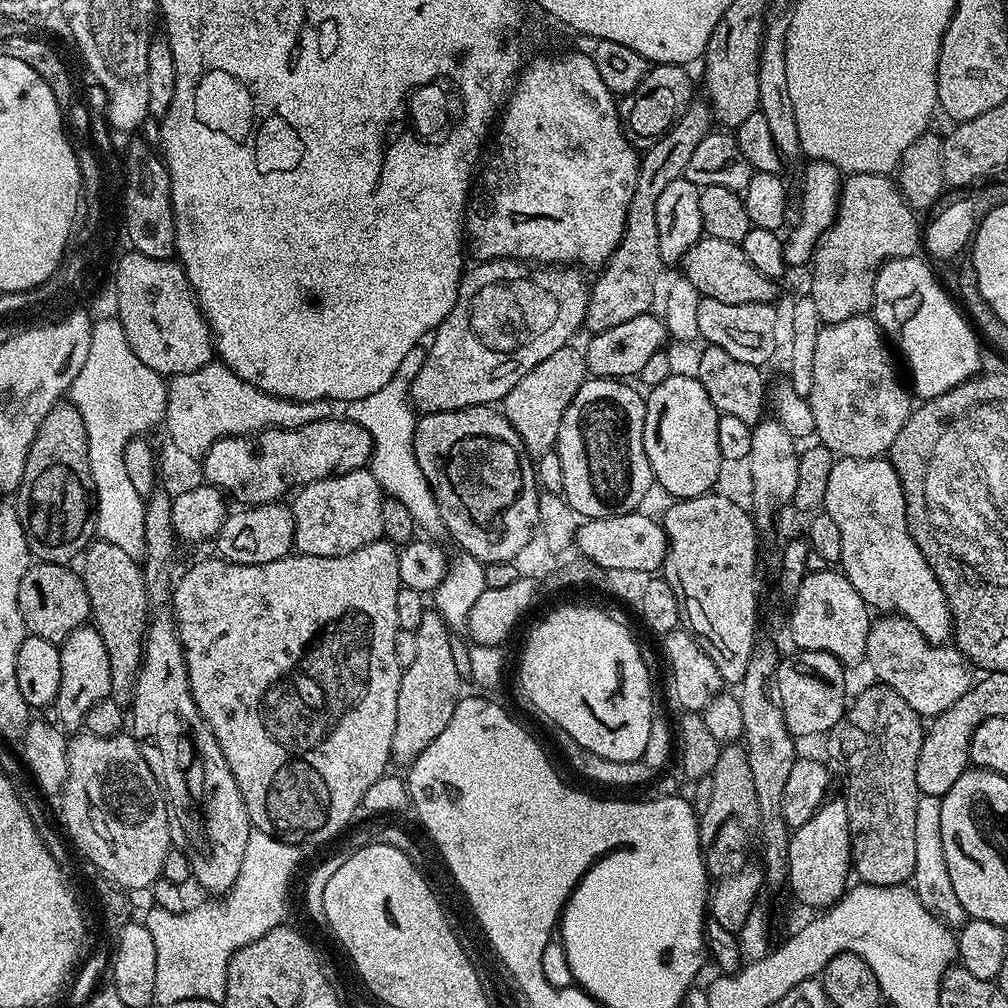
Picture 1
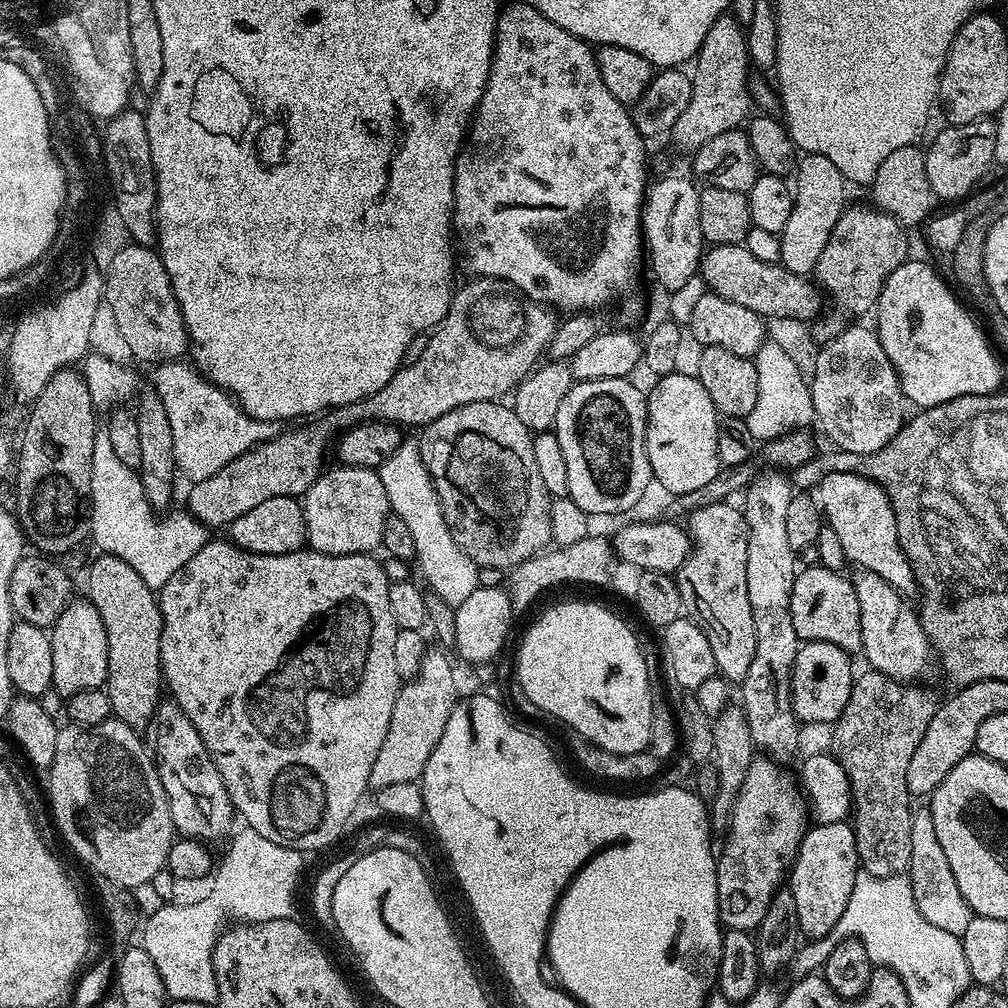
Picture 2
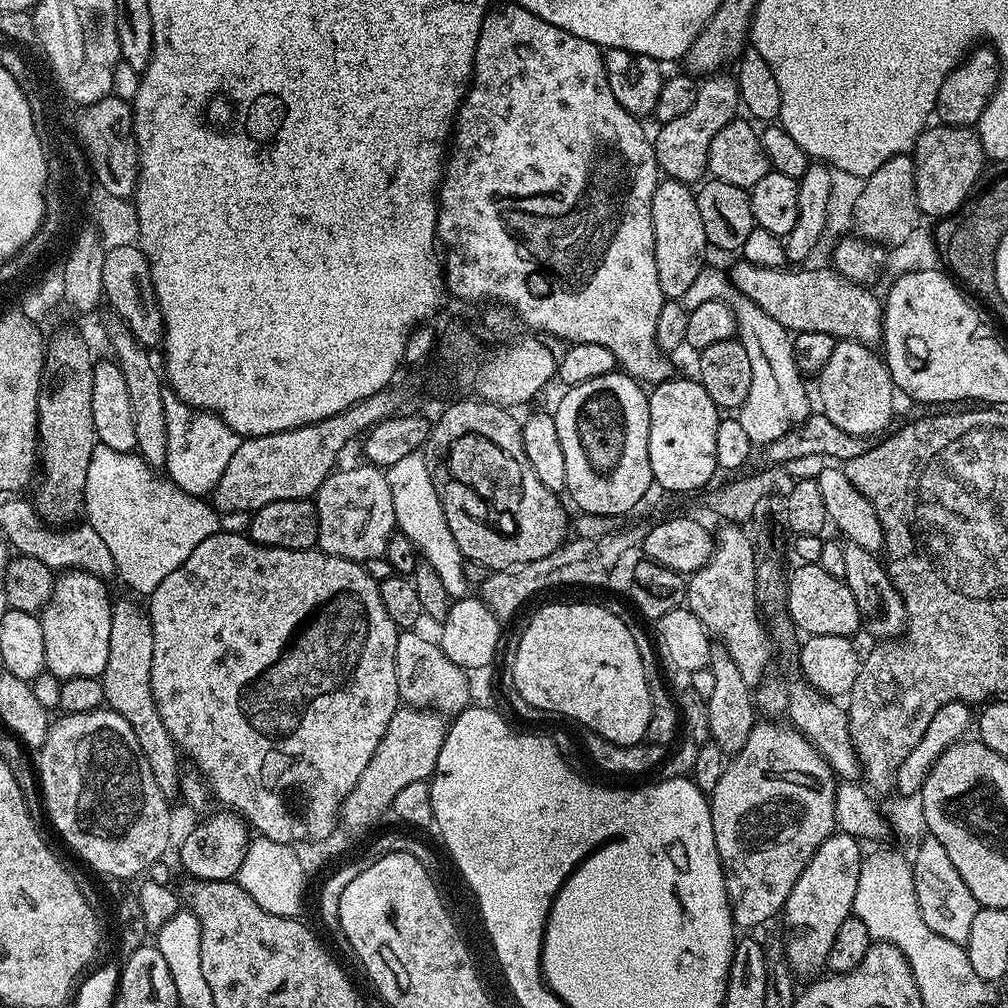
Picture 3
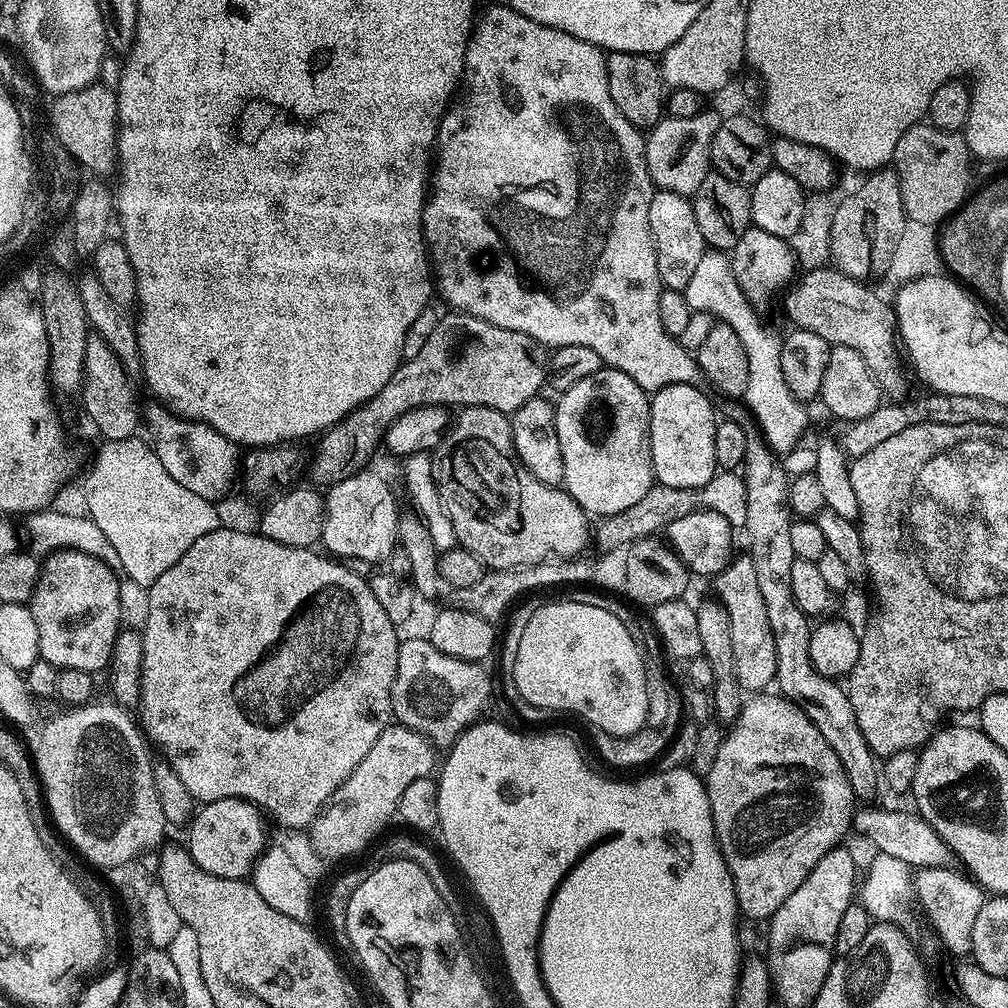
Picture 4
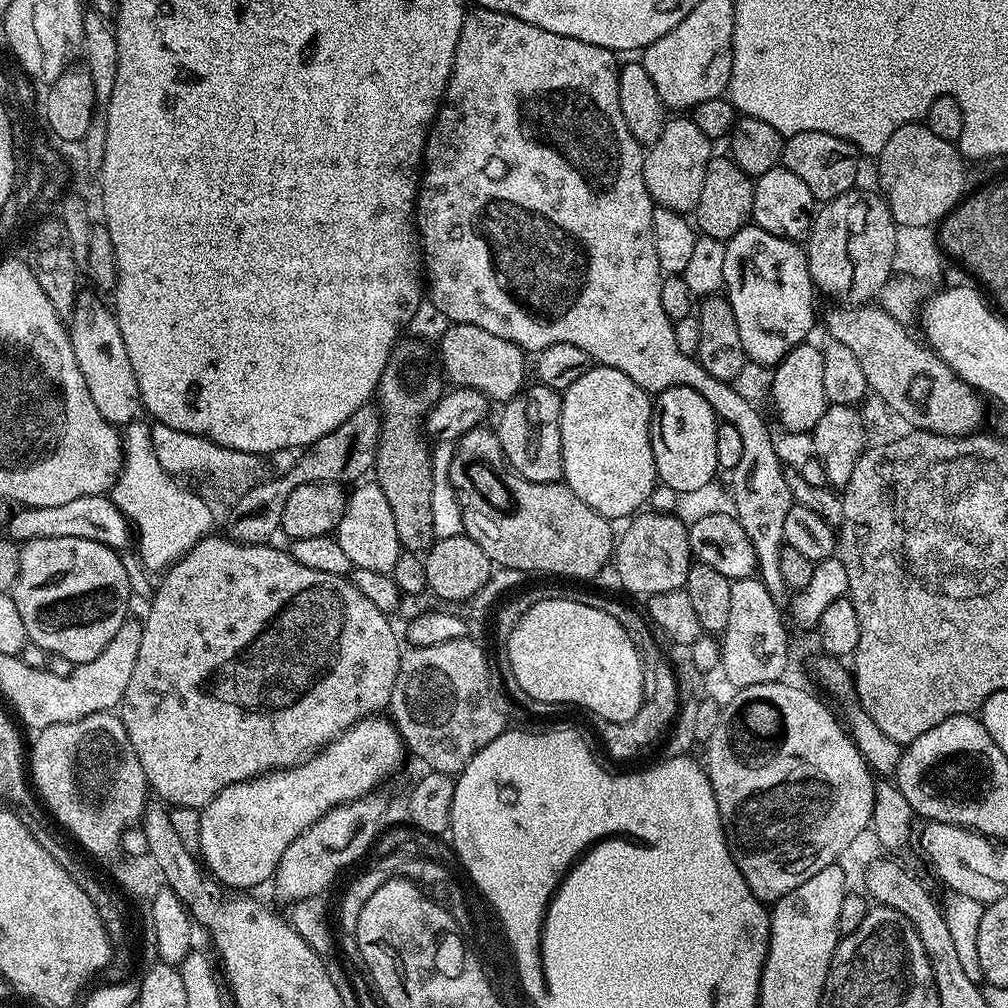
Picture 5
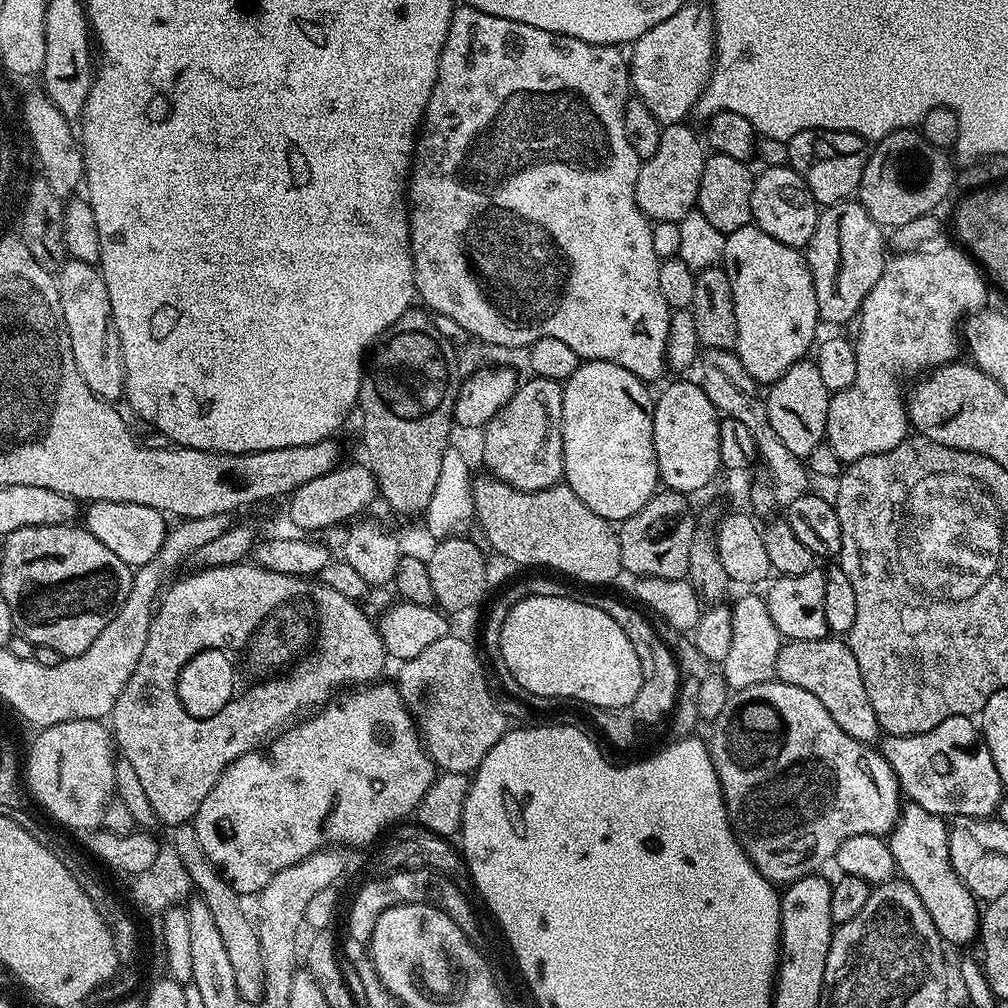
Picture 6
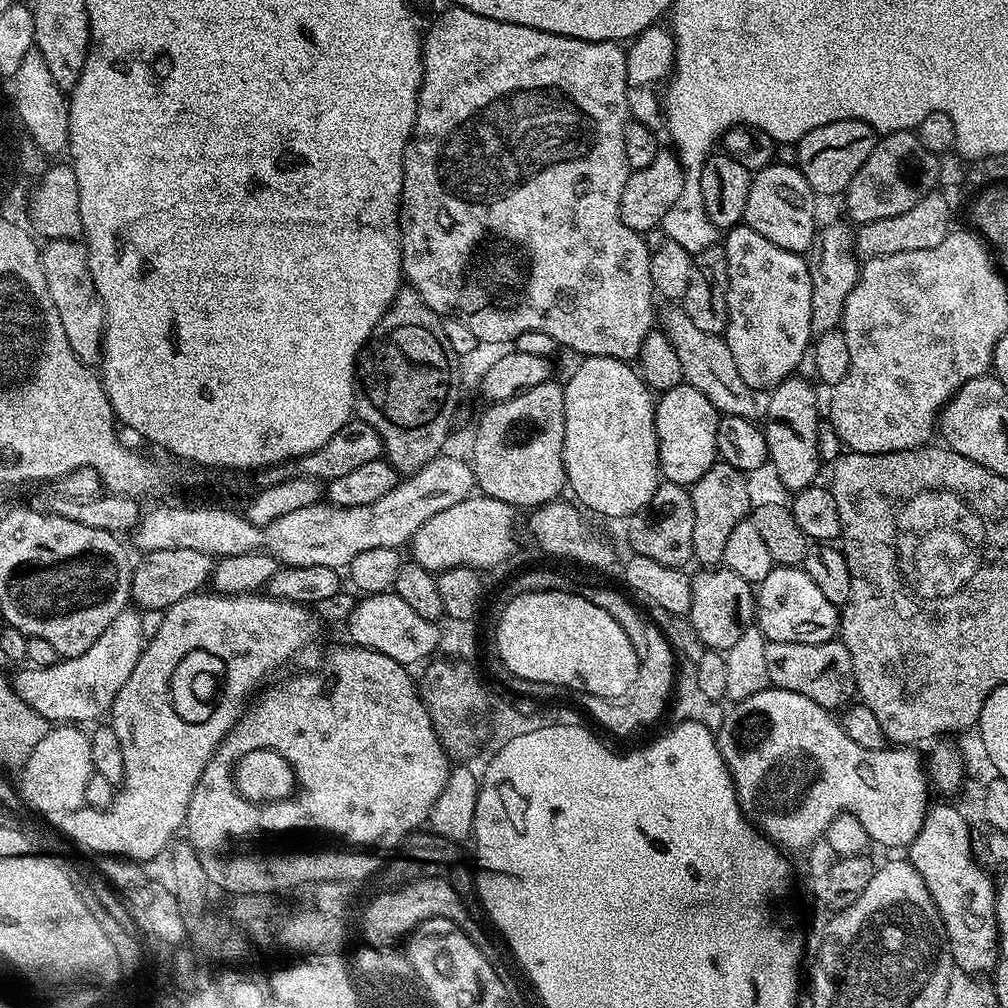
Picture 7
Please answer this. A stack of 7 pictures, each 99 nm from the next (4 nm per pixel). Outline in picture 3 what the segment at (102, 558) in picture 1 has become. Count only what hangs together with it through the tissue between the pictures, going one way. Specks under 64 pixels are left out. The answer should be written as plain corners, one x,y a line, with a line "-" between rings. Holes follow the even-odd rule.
116,600
112,605
110,618
110,658
106,658
104,681
104,703
111,711
118,713
126,722
130,722
130,730
134,730
134,738
138,738
138,746
142,746
142,754
150,764
150,771
158,782
162,794
169,801
180,796
180,759
176,741
166,730
162,718
158,714
158,706
154,702
154,694
150,686
150,661
154,658
154,630
147,611
140,608
132,600

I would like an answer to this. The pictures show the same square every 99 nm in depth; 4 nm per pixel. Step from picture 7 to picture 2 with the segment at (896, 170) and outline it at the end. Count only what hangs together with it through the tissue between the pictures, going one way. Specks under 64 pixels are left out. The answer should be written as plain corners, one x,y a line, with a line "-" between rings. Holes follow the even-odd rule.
962,124
959,126
944,126
944,129
937,134
932,140
932,145
927,145
924,157
926,158
926,178
930,178
930,190
934,190
937,201
944,202
944,200
960,200
972,187
977,187
980,184
980,179
982,178
983,172
994,163
994,157
996,155
996,138
995,135
983,132
983,127
977,126
975,124

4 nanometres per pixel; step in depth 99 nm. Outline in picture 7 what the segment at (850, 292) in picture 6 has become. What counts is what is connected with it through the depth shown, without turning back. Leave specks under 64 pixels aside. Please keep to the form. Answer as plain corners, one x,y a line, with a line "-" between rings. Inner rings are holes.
847,223
844,224
828,224
825,228
823,225
817,231
810,255
807,257
812,283
810,318
813,333
816,334
835,332
841,327
846,298
850,298
850,290
854,290
854,286
860,281
862,264
854,247
854,232
851,227
847,228

